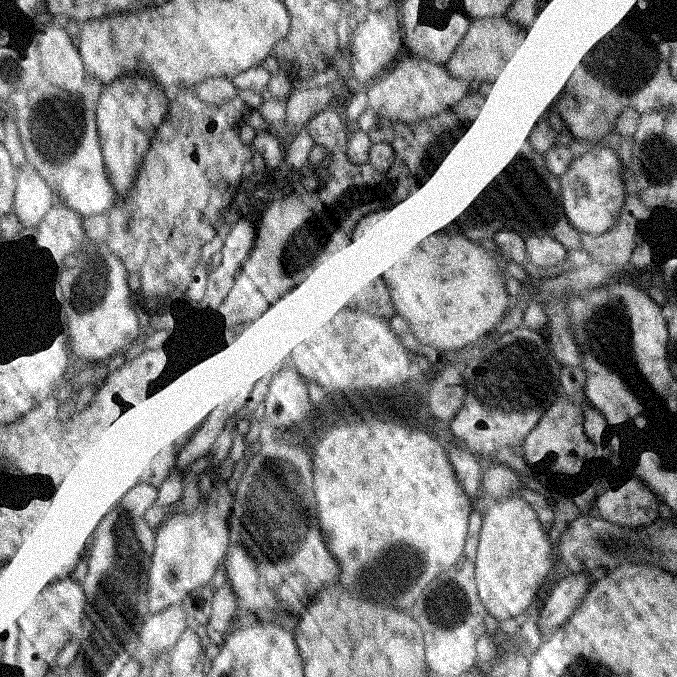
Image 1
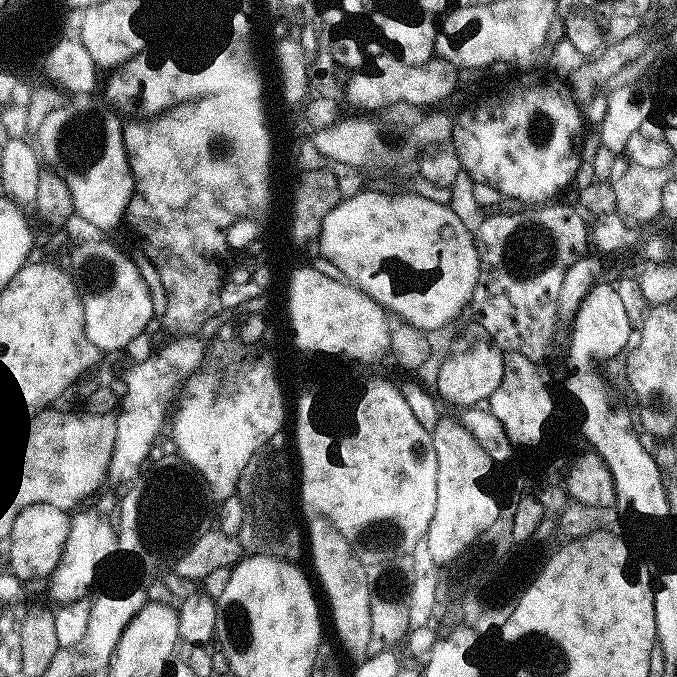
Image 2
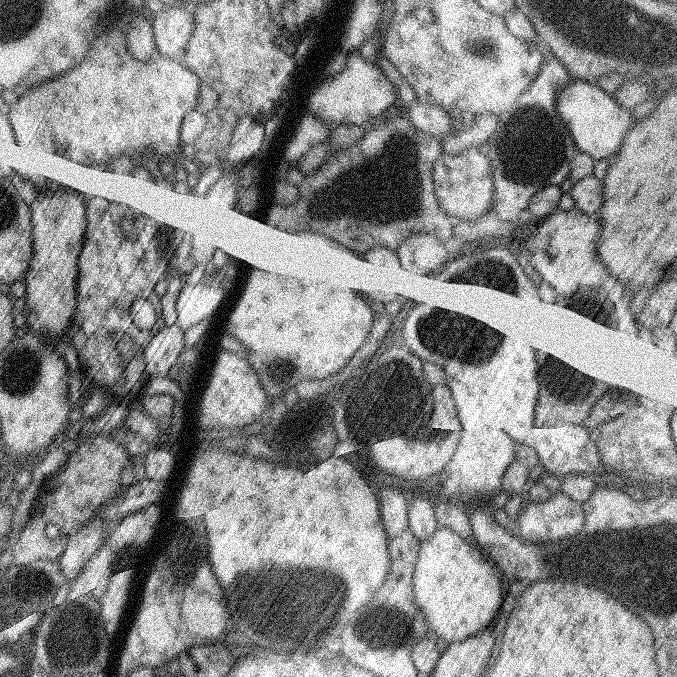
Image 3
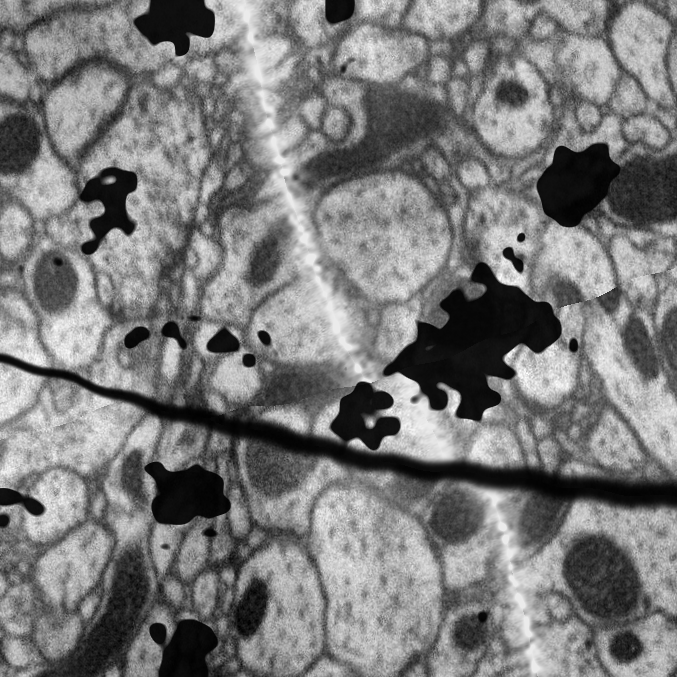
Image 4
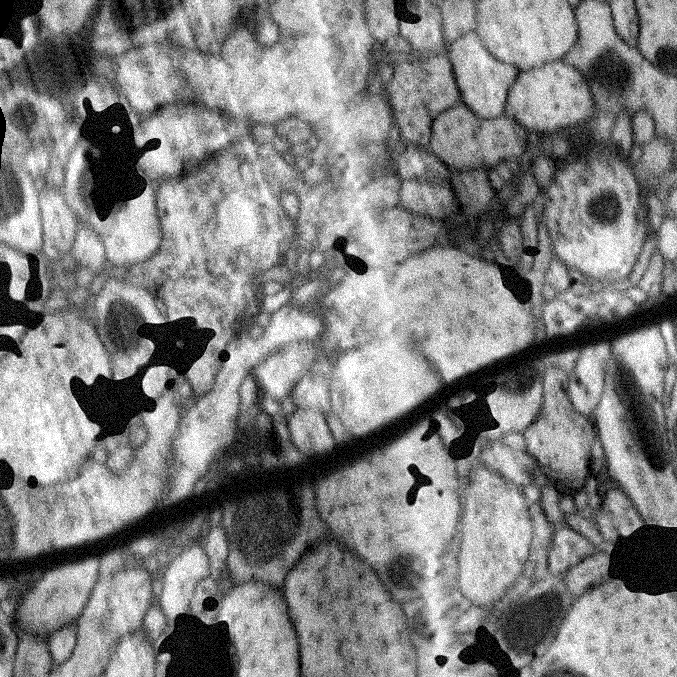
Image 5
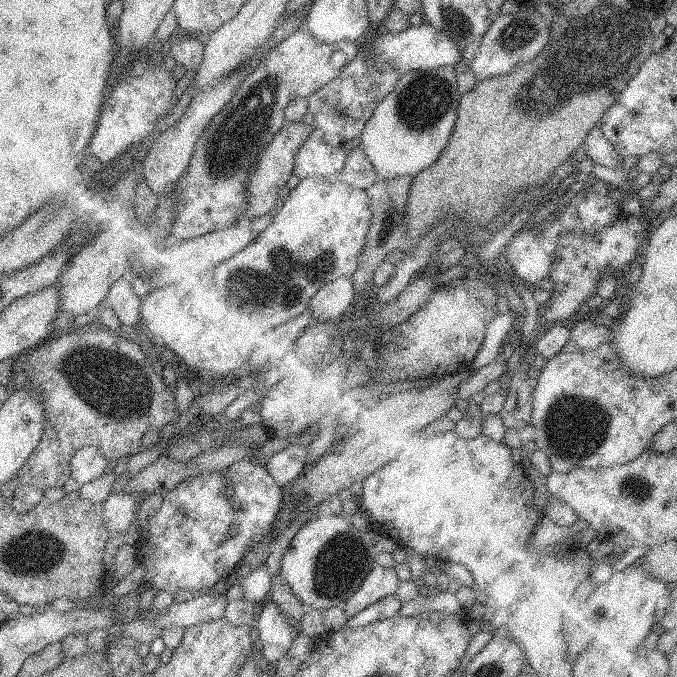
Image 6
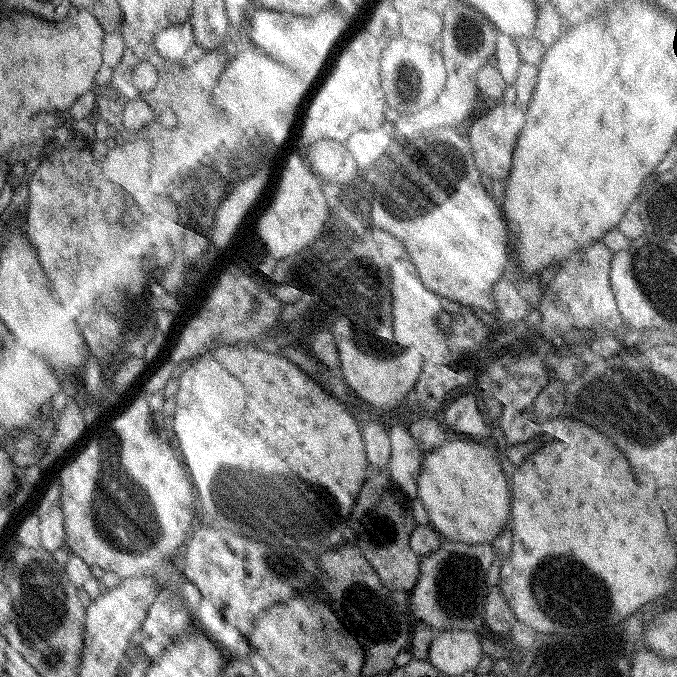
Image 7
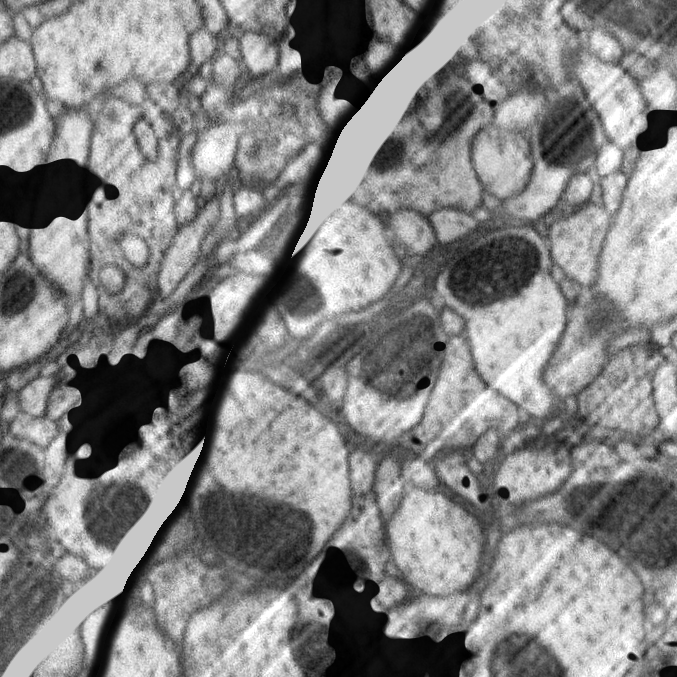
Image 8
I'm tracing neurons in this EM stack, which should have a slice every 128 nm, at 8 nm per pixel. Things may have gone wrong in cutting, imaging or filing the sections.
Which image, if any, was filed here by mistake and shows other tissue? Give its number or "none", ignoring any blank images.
6

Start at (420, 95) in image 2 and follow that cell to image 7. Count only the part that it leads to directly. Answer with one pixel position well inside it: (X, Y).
(257, 85)

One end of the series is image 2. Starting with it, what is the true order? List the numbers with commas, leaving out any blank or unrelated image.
2, 5, 4, 1, 3, 8, 7

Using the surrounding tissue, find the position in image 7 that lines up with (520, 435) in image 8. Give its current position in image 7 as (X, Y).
(495, 349)

